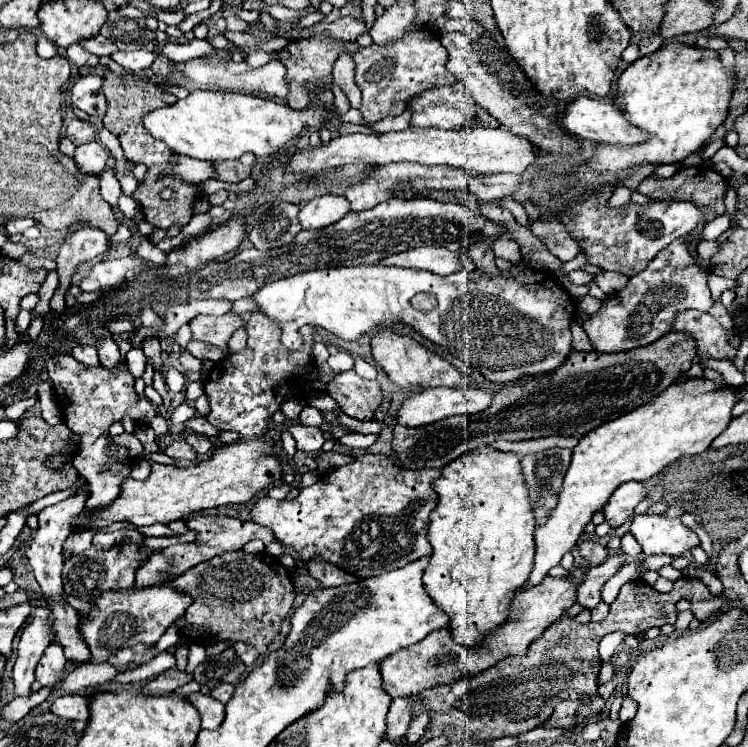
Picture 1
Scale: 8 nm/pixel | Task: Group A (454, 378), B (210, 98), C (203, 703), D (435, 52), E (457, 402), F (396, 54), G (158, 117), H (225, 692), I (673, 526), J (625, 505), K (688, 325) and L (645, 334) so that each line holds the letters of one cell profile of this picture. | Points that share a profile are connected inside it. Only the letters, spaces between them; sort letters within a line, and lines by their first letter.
A
B G
C
D F
E
H
I
J
K
L

